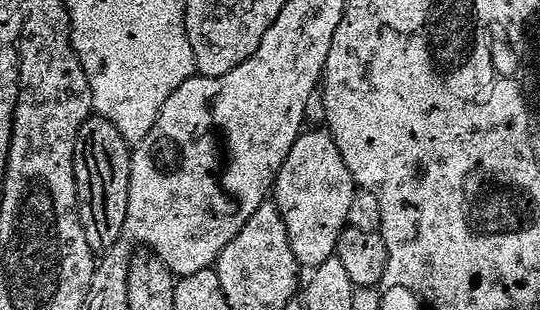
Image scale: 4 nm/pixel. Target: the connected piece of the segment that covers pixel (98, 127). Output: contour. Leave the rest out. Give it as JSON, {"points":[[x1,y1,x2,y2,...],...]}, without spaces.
{"points":[[93,113,80,125,73,156,77,205,87,247,91,247,95,255,114,248,120,240,129,198,130,159,128,142,125,142,107,119]]}

